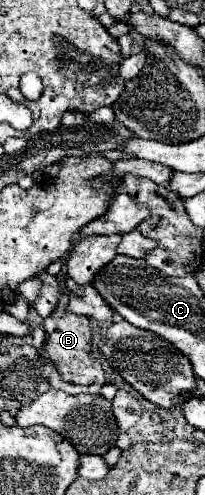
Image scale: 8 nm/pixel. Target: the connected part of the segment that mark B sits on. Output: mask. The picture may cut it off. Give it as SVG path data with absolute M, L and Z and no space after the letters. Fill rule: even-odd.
M63 296L59 308L49 318L45 318L47 344L44 345L44 352L39 353L42 375L51 382L53 388L63 390L67 394L83 394L83 392L99 394L101 386L105 384L105 374L103 374L101 362L91 356L89 318L83 318L83 316L67 312L65 304L67 304L67 298ZM44 354L48 359L44 357ZM54 365L59 367L54 367Z

